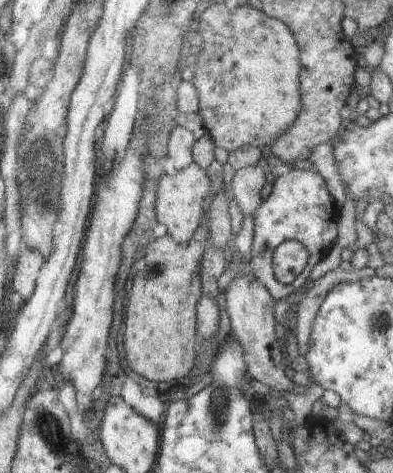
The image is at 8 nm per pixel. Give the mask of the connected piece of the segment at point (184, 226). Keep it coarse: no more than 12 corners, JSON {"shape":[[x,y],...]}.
{"shape":[[195,161],[157,184],[156,217],[177,243],[203,223],[211,182]]}

